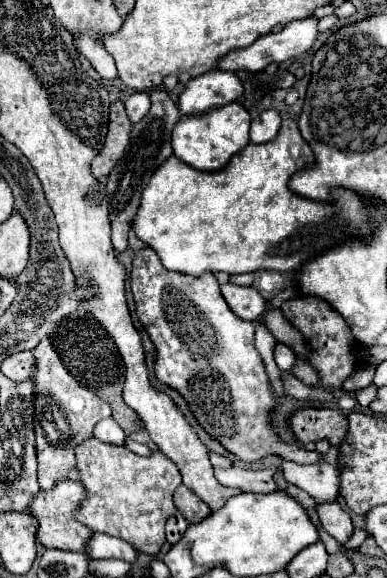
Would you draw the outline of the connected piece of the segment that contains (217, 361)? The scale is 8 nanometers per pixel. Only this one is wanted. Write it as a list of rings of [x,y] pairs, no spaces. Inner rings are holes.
[[[144,247],[136,253],[132,261],[130,273],[130,289],[136,303],[136,315],[140,323],[146,327],[154,347],[156,347],[156,379],[172,389],[176,389],[188,403],[196,421],[224,445],[232,455],[240,457],[246,463],[260,461],[264,457],[276,455],[296,463],[316,463],[318,453],[306,451],[300,443],[284,443],[280,435],[272,429],[272,411],[276,407],[276,399],[272,395],[270,379],[264,371],[262,357],[254,347],[254,331],[256,325],[252,321],[238,319],[220,293],[220,285],[212,273],[204,273],[202,277],[190,277],[182,273],[168,271],[158,255]]]

